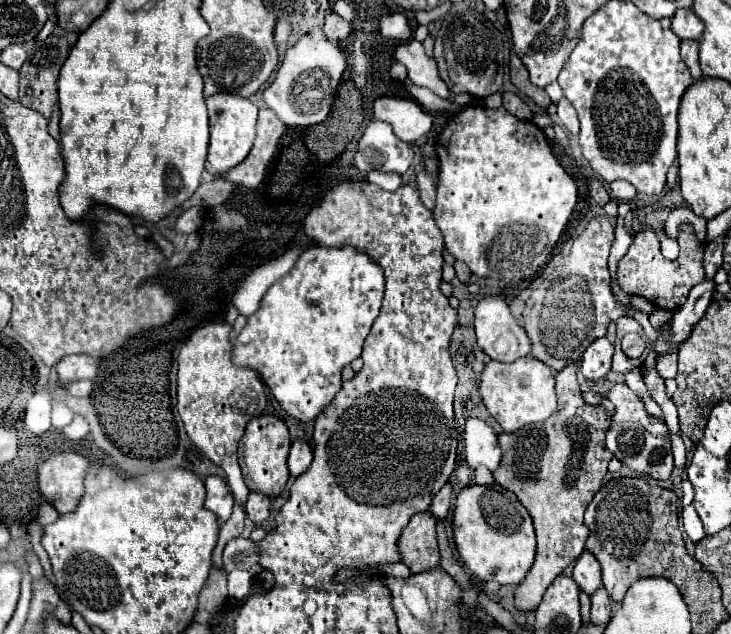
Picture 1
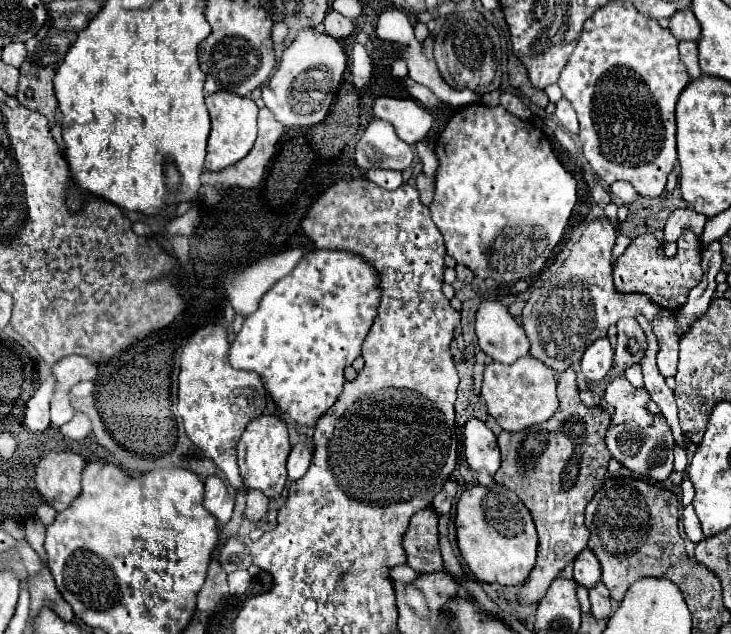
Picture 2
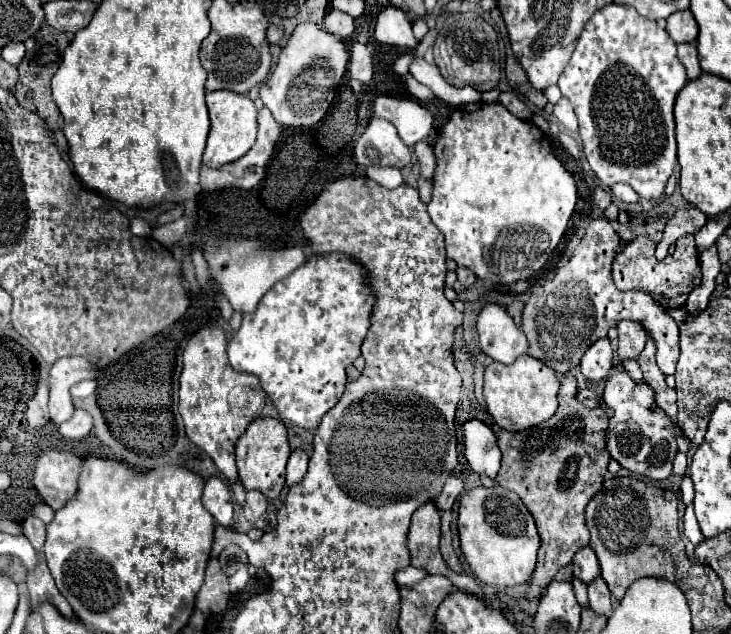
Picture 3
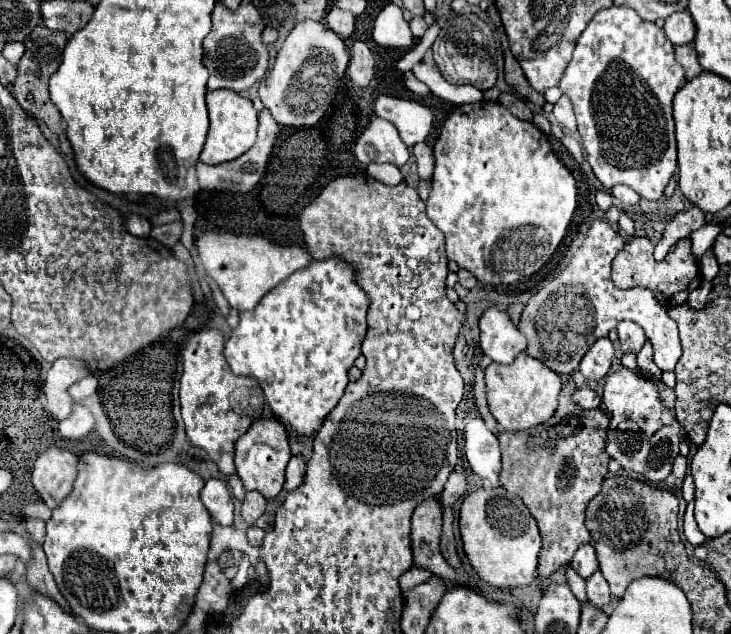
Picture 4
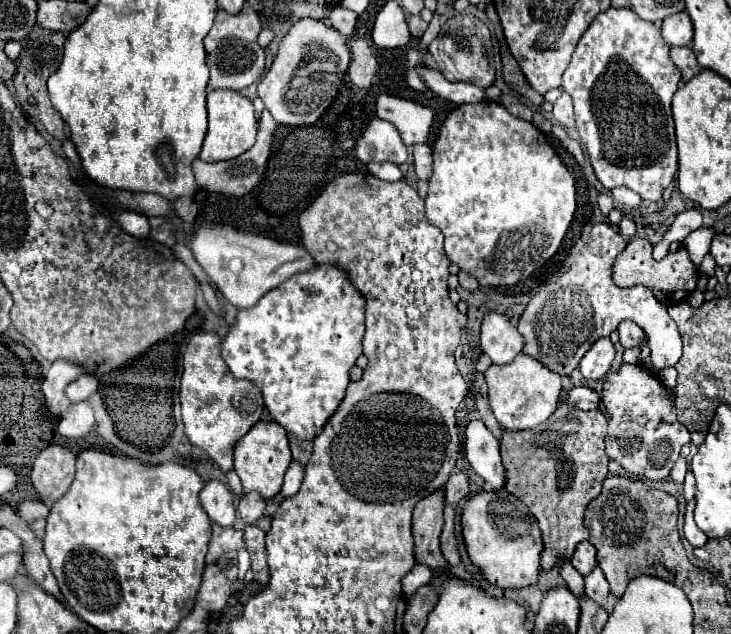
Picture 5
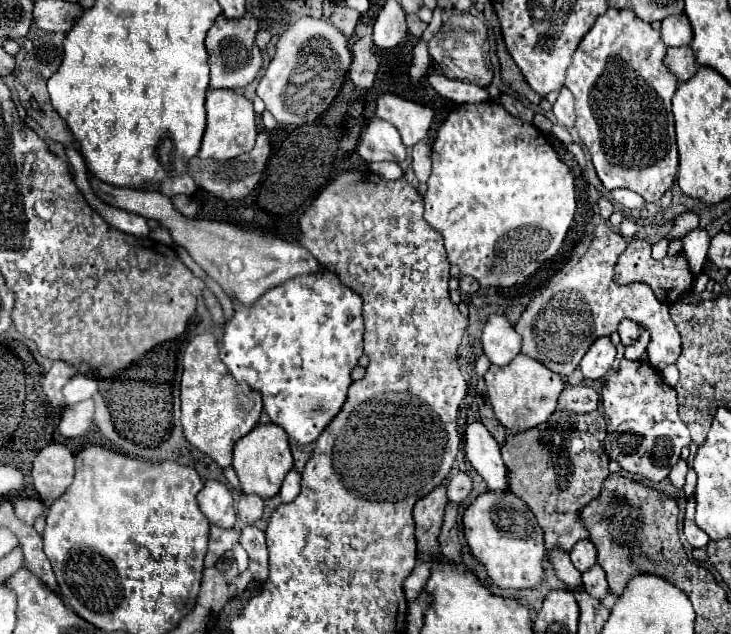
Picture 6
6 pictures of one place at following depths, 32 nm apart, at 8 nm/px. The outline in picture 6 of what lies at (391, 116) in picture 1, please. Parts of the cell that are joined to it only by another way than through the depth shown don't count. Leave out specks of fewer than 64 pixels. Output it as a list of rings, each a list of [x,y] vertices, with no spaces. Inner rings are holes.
[[[386,92],[378,98],[376,116],[394,124],[406,146],[414,146],[416,142],[428,136],[434,112],[428,106],[422,106],[402,96],[396,96],[392,92]]]

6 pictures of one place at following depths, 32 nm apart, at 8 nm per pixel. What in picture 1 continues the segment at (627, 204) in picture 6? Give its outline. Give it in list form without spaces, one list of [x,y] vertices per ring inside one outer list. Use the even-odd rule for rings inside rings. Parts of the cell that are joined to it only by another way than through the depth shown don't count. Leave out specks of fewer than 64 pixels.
[[[616,180],[610,186],[610,190],[612,190],[612,198],[616,198],[620,202],[630,202],[636,198],[636,188],[626,180]]]

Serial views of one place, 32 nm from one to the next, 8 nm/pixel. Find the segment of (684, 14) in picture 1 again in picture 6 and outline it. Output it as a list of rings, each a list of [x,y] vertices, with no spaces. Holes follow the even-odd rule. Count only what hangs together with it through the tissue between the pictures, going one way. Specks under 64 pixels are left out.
[[[684,14],[662,20],[660,36],[666,46],[688,46],[692,42],[692,26]]]

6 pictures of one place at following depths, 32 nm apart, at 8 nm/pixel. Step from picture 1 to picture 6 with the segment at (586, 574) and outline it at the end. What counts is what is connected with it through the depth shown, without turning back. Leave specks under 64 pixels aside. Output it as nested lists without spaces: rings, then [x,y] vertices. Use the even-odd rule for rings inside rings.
[[[584,538],[584,540],[578,540],[570,552],[570,558],[572,558],[572,564],[576,570],[584,572],[588,570],[592,564],[596,564],[596,548],[594,544]]]

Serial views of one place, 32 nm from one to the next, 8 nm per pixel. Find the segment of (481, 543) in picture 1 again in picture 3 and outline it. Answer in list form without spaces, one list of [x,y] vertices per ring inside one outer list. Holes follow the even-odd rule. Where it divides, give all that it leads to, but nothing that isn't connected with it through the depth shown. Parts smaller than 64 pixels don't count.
[[[502,486],[474,488],[460,500],[458,532],[462,552],[472,572],[492,586],[518,586],[530,584],[536,568],[536,554],[540,548],[540,536],[532,514],[522,500]]]

